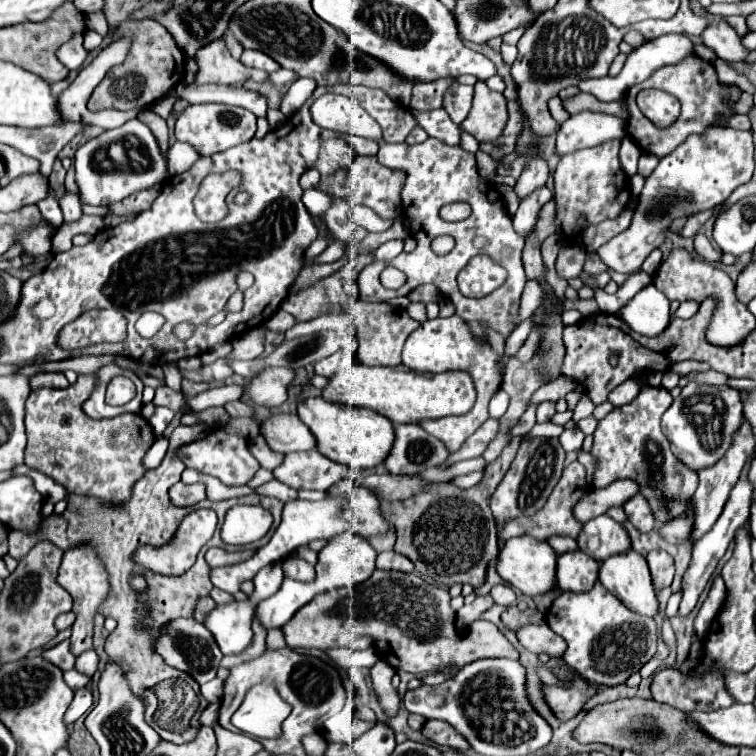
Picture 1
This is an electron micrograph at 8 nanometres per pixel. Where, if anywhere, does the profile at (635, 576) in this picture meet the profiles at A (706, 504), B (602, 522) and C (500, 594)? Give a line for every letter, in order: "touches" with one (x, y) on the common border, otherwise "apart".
A: apart
B: touches (616, 554)
C: apart

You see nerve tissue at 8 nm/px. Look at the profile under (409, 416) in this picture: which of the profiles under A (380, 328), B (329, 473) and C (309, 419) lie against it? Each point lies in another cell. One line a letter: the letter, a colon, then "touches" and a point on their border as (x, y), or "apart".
A: touches (370, 365)
B: apart
C: touches (357, 406)

